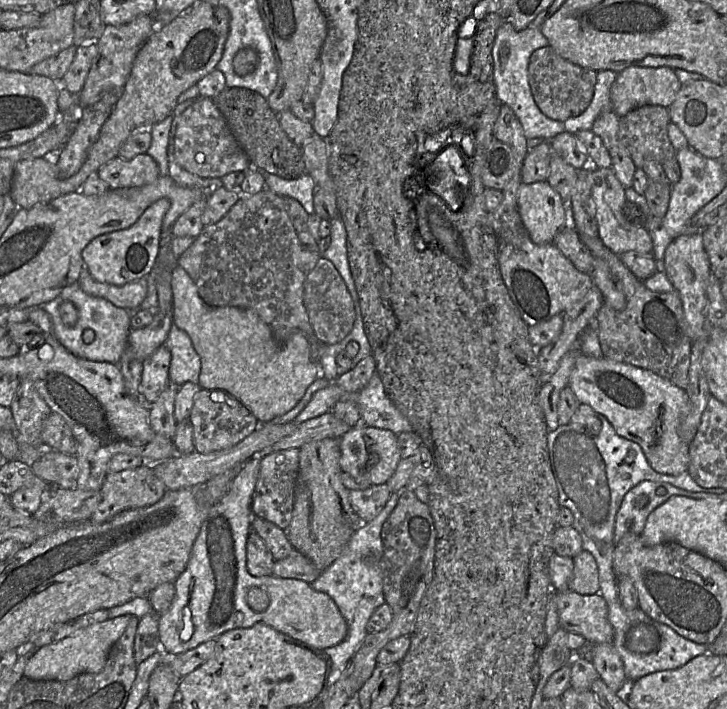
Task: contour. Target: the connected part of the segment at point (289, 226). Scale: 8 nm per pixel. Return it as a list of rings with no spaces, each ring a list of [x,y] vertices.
[[[264,189],[240,200],[218,222],[204,226],[193,243],[177,258],[177,265],[186,270],[201,299],[210,306],[235,306],[253,310],[271,329],[279,343],[286,342],[295,332],[303,332],[311,343],[312,359],[318,363],[325,344],[319,342],[304,305],[304,283],[315,268],[320,253],[305,250],[287,213],[283,197]]]

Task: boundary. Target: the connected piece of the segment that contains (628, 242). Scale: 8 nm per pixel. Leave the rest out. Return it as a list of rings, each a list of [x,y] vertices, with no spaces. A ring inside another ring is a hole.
[[[592,168],[591,194],[599,238],[610,251],[617,255],[628,251],[641,254],[652,253],[653,243],[649,231],[645,226],[635,226],[629,223],[623,215],[623,207],[627,202],[626,188],[620,183],[612,168]]]

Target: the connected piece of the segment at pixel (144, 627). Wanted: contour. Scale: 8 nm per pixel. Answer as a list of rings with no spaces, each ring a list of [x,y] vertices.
[[[151,613],[139,619],[134,641],[134,658],[137,665],[159,650],[159,616],[157,613]]]

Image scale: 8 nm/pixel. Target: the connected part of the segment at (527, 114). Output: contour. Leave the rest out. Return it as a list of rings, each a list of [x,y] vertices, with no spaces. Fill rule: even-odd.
[[[503,20],[497,29],[492,47],[492,74],[498,101],[512,109],[521,123],[525,137],[527,139],[541,138],[545,141],[551,141],[556,135],[566,131],[565,124],[561,121],[552,120],[541,112],[533,98],[528,79],[528,66],[532,53],[545,46],[548,46],[548,40],[539,27],[528,25],[525,29],[516,31],[510,21]],[[502,46],[509,49],[508,60],[505,65],[500,62]]]

